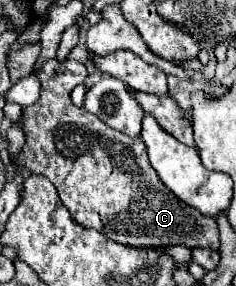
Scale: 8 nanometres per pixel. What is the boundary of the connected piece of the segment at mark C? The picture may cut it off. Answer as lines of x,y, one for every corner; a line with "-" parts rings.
47,59
33,75
41,81
41,97
37,103
23,109
19,119
21,129
25,129
25,145
21,155
17,155
17,165
27,167
35,175
45,175
55,185
61,203
71,213
71,219
83,227
93,227
105,233
109,239
129,245
129,247
165,247
165,245
185,245
185,247
205,247
219,249
219,231
213,217
197,213
197,209
179,201
157,177
155,169
147,159
147,147
141,137
127,137
115,129
103,125
95,115
87,113
83,107
71,103
71,89
87,79
87,67
75,59
59,63

